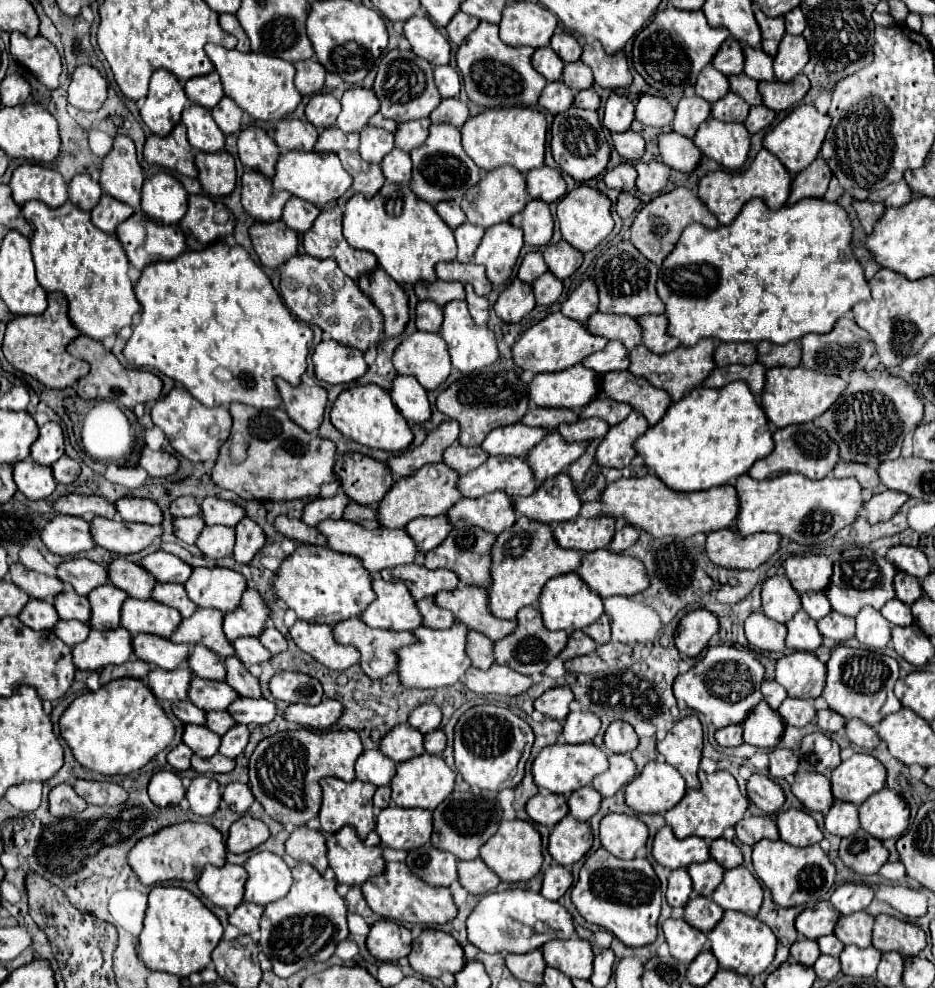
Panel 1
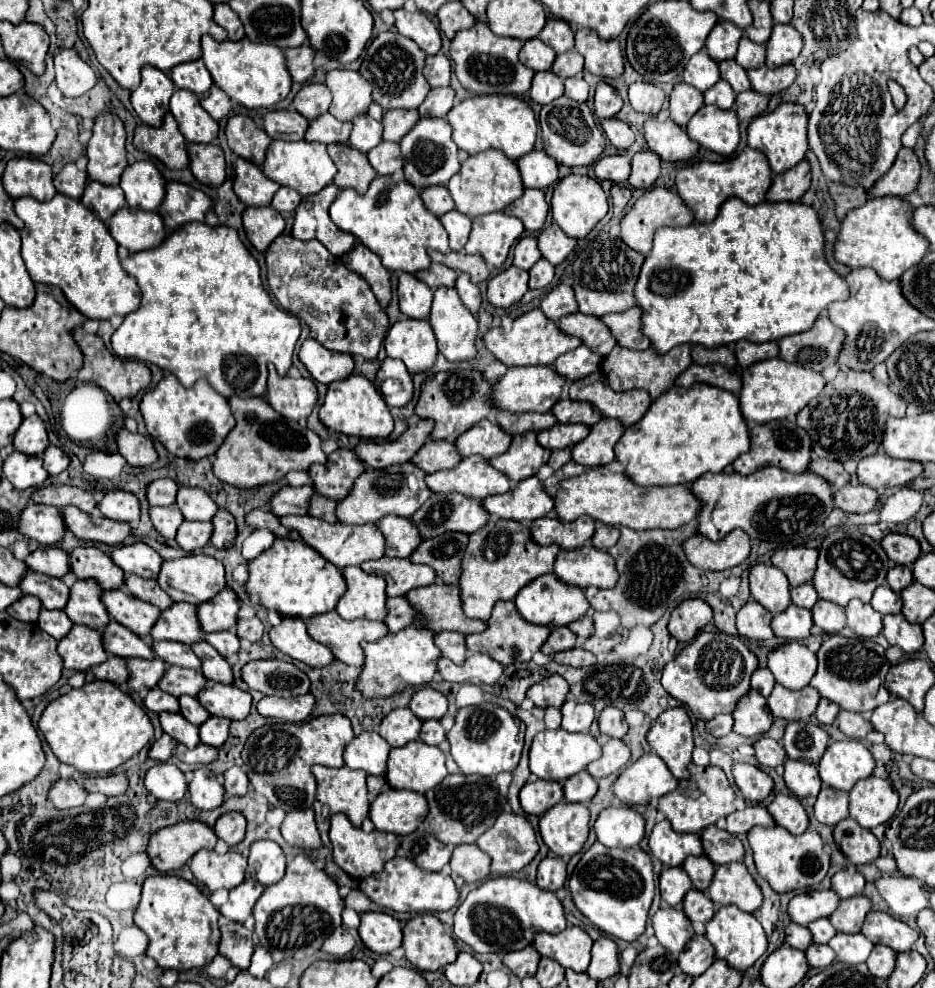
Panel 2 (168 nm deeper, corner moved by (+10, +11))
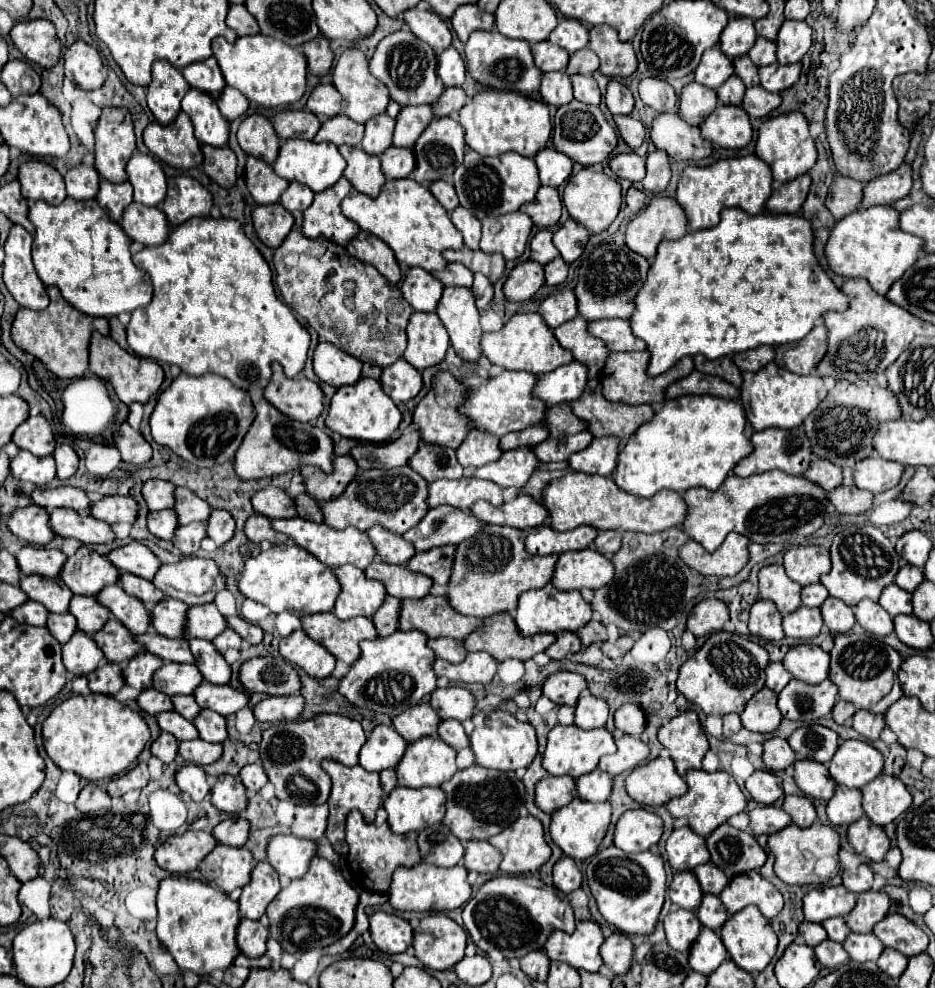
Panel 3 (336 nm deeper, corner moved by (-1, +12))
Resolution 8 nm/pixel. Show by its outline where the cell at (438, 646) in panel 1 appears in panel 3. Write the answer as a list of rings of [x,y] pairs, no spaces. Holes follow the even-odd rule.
[[[396,631],[394,635],[360,643],[360,659],[356,659],[350,671],[340,679],[340,695],[354,707],[366,707],[392,717],[420,703],[424,695],[430,695],[436,689],[436,675],[432,671],[434,655],[426,641],[428,637],[420,631]]]

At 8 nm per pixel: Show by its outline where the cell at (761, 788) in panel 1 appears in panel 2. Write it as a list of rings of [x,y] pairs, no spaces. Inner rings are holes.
[[[733,764],[735,784],[741,790],[743,798],[751,804],[763,802],[773,792],[773,780],[769,774],[751,764]]]

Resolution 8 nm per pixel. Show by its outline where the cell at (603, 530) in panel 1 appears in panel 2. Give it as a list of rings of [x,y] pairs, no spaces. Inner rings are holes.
[[[581,516],[569,524],[557,518],[539,518],[531,524],[531,536],[537,544],[559,544],[565,550],[581,548],[595,532],[595,520],[591,516]]]

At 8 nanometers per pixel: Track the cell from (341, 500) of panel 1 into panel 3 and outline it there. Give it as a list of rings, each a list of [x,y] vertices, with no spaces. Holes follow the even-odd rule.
[[[266,487],[262,491],[256,491],[256,495],[252,495],[250,503],[256,513],[260,513],[268,519],[296,517],[294,501],[278,487]],[[268,513],[272,513],[272,515],[268,515]]]

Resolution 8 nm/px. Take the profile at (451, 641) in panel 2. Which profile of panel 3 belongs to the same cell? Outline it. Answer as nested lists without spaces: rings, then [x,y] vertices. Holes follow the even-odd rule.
[[[450,637],[428,639],[428,645],[432,647],[436,659],[444,659],[444,661],[450,661],[450,663],[460,663],[460,661],[464,661],[464,657],[466,657],[464,645],[462,645],[462,643],[456,643],[456,641],[450,639]]]

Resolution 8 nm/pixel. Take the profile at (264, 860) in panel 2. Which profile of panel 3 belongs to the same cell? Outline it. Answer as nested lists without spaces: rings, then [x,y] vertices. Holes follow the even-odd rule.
[[[274,835],[268,843],[268,863],[290,879],[308,873],[310,859],[316,857],[318,843],[312,839],[298,839],[294,835]]]

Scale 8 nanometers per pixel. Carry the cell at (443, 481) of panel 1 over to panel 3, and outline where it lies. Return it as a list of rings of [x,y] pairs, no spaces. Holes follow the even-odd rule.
[[[408,465],[396,469],[368,469],[358,471],[356,479],[352,479],[340,497],[326,503],[322,501],[320,511],[324,511],[324,523],[332,529],[356,527],[358,531],[368,531],[372,525],[382,525],[386,531],[402,535],[426,515],[426,497],[428,483]]]

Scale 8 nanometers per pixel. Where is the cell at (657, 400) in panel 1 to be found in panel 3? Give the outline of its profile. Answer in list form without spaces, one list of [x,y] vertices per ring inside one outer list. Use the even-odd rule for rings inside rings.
[[[592,379],[586,385],[586,391],[576,403],[570,405],[572,413],[576,413],[578,419],[588,423],[588,431],[594,437],[618,437],[620,441],[626,441],[630,435],[636,433],[636,429],[650,421],[654,411],[650,405],[622,405],[622,403],[610,403],[602,397],[600,383]]]

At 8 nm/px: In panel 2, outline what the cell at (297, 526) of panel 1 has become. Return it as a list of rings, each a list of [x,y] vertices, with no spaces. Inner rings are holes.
[[[253,510],[253,512],[249,512],[247,514],[247,524],[251,528],[267,528],[279,538],[291,538],[291,540],[301,538],[297,532],[293,532],[293,530],[285,528],[283,524],[279,524],[279,516],[273,516],[271,510]]]

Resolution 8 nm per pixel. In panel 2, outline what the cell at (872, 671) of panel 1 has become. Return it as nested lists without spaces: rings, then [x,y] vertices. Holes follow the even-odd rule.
[[[831,634],[823,640],[819,652],[819,668],[811,678],[811,686],[827,700],[833,700],[839,708],[875,708],[875,694],[889,672],[889,660],[885,658],[885,648],[863,638],[845,638]]]

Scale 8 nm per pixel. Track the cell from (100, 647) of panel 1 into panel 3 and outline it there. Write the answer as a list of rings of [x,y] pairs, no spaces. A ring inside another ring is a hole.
[[[76,631],[62,647],[62,661],[70,677],[80,677],[92,673],[100,663],[104,663],[104,653],[96,647],[92,637]]]

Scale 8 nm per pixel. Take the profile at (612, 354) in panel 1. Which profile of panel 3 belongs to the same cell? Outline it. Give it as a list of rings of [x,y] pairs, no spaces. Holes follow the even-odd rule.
[[[568,363],[542,375],[534,387],[534,397],[540,399],[546,407],[554,407],[560,403],[576,401],[586,385],[588,369],[582,363]]]

